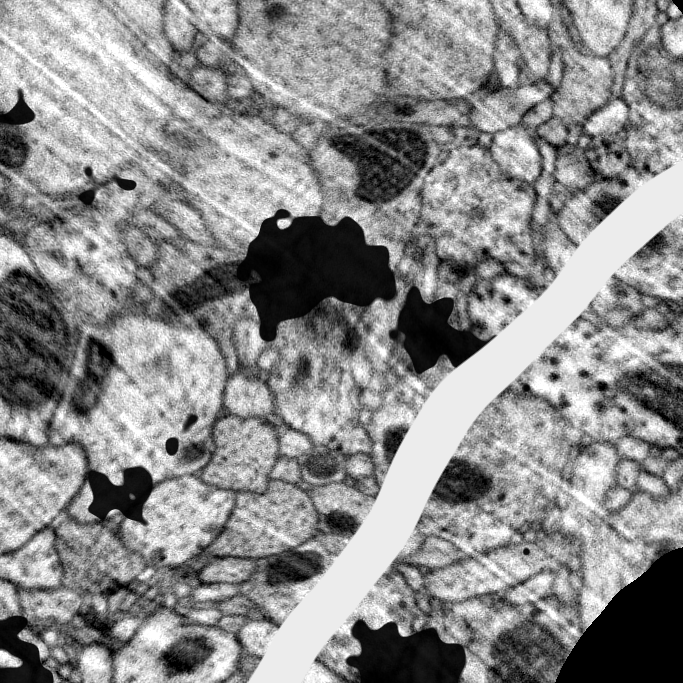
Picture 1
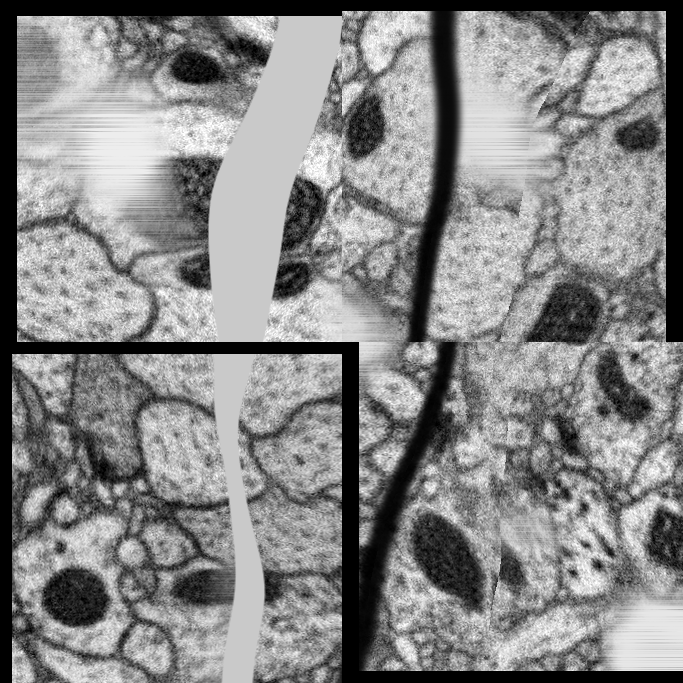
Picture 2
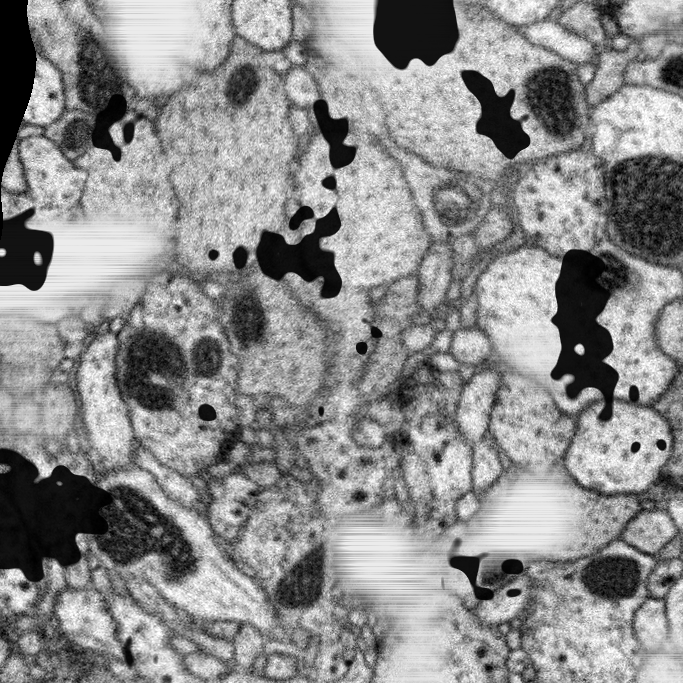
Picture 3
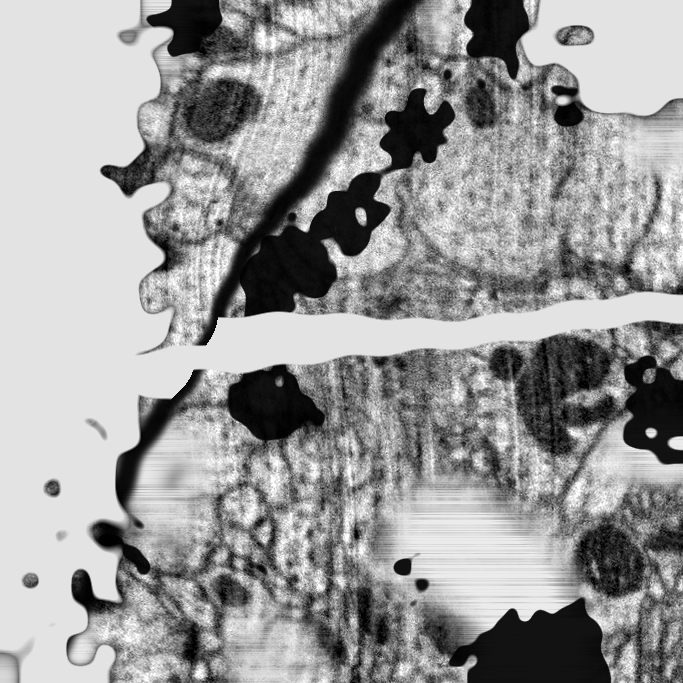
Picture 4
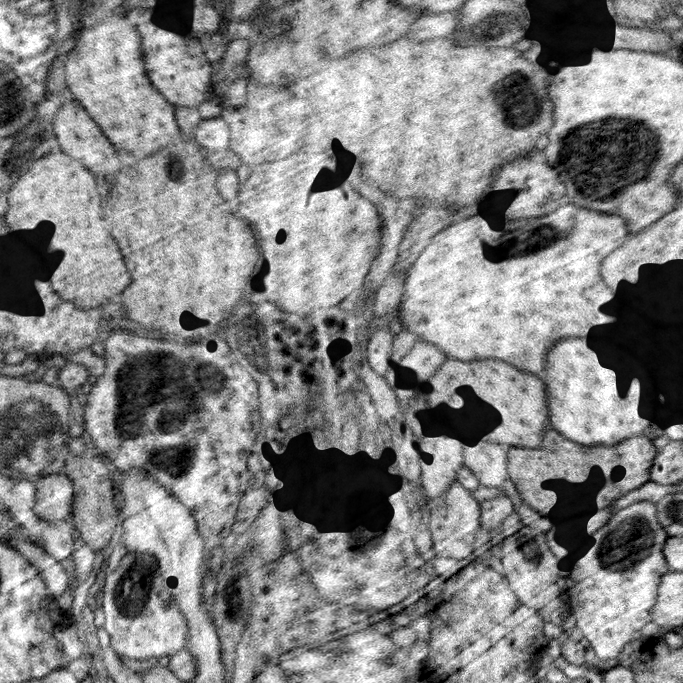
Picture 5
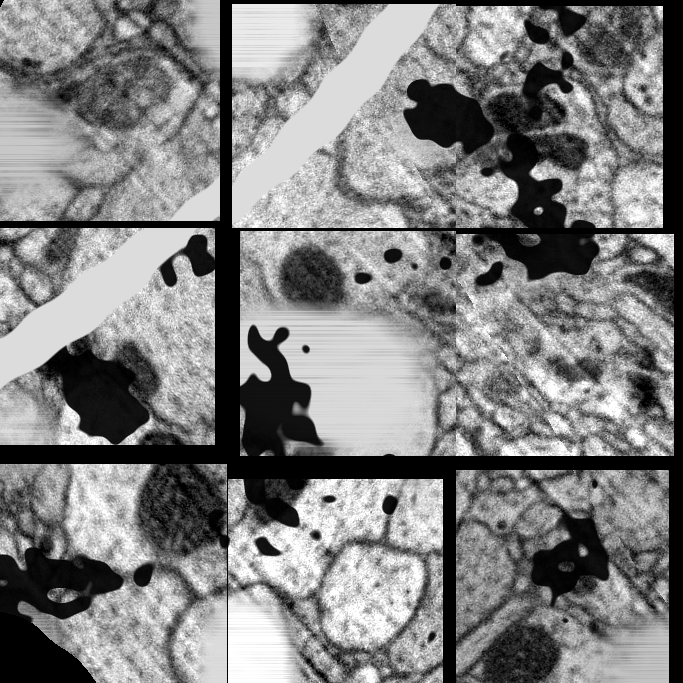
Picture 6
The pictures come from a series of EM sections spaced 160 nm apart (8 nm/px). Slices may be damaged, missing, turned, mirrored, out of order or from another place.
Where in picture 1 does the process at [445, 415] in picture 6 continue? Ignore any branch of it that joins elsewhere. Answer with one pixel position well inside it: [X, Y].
[249, 342]

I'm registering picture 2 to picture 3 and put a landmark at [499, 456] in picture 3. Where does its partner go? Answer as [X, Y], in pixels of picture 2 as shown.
[373, 463]

